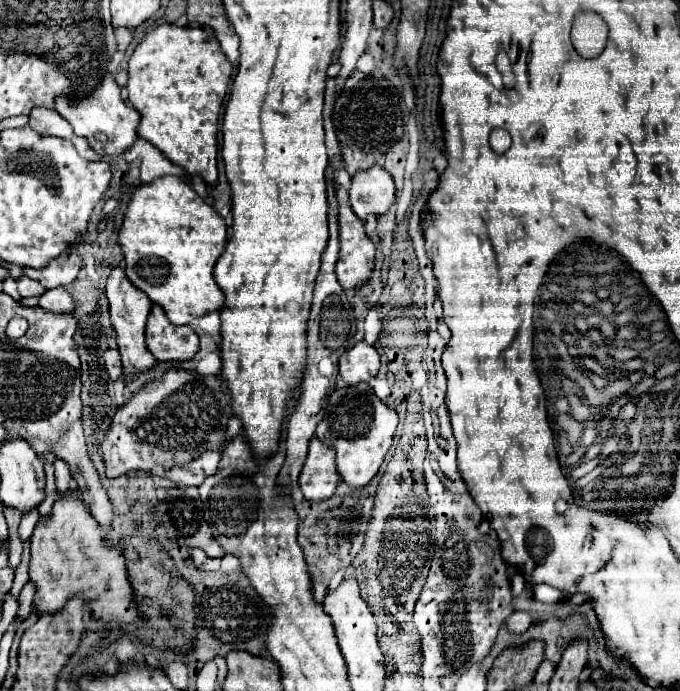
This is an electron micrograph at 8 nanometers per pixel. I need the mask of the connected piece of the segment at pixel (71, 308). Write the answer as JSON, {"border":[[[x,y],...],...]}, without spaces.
{"border":[[[57,288],[57,290],[47,290],[41,298],[39,298],[39,306],[47,312],[55,312],[55,314],[73,314],[75,312],[75,302],[71,298],[71,294],[65,288]]]}

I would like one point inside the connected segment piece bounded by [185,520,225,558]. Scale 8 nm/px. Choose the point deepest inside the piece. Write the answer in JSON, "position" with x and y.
{"position":[204,539]}

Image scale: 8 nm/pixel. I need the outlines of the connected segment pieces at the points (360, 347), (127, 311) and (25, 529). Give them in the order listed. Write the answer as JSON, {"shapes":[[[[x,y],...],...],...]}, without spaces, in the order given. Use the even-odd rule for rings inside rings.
{"shapes":[[[[359,342],[339,358],[339,376],[345,384],[355,386],[369,382],[379,372],[379,354],[367,342]]],[[[113,268],[111,276],[107,280],[107,300],[109,300],[109,308],[111,308],[111,324],[113,324],[113,330],[117,334],[117,346],[119,346],[119,354],[121,354],[123,376],[135,378],[141,372],[151,370],[157,362],[147,352],[147,346],[145,346],[145,324],[147,324],[147,316],[151,310],[151,302],[145,294],[141,294],[139,288],[133,288],[133,284],[129,284],[123,268]]],[[[37,512],[33,514],[25,514],[23,520],[21,520],[21,526],[19,526],[19,534],[21,534],[21,540],[27,540],[31,534],[33,534],[33,528],[37,524]]]]}

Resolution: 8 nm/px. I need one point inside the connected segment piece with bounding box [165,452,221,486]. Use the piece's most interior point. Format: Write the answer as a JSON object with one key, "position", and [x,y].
{"position":[190,474]}

